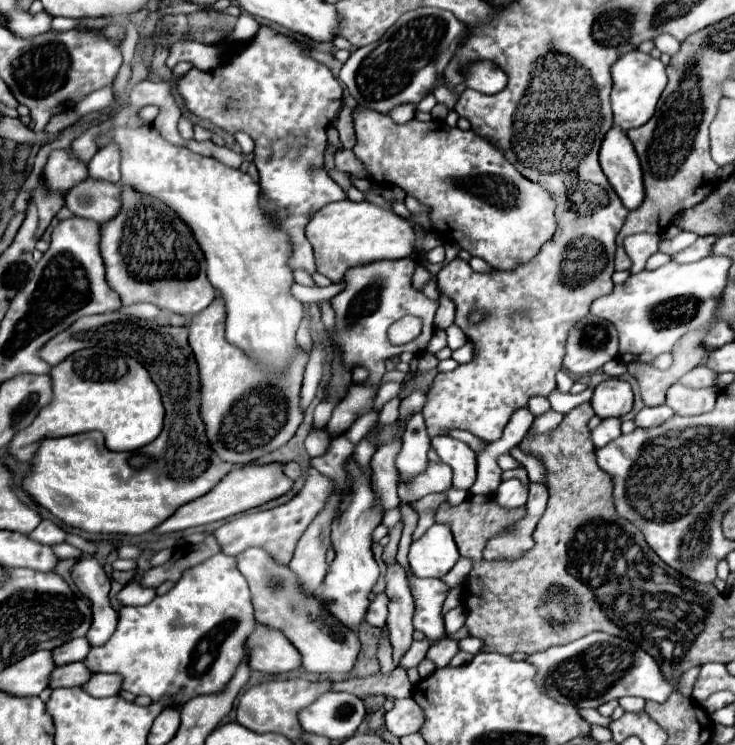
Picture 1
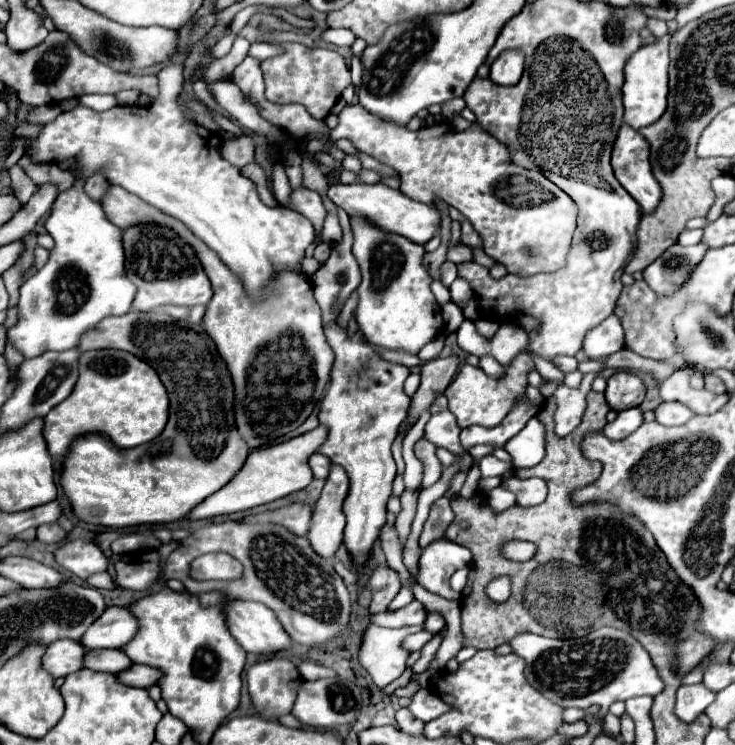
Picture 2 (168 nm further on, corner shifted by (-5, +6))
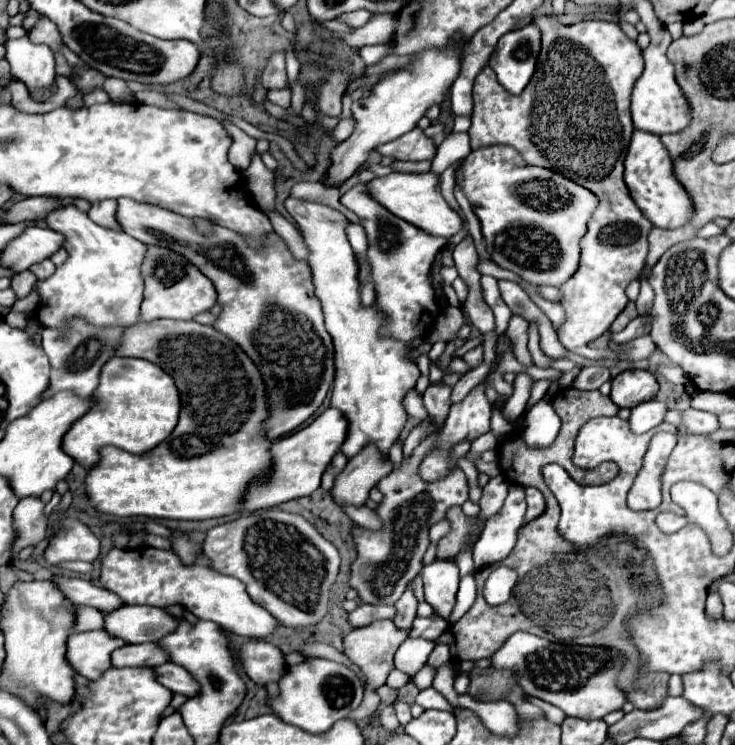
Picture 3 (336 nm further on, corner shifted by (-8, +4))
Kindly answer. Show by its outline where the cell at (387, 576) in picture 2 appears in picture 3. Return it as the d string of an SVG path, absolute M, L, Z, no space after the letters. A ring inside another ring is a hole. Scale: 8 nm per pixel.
M438 433L428 435L414 451L410 459L402 461L402 467L398 471L392 471L390 475L382 477L378 481L378 489L384 493L384 501L378 505L378 515L384 521L382 531L374 533L368 529L356 527L354 541L358 547L358 557L352 563L352 575L350 575L350 587L358 589L358 597L362 603L370 605L394 605L410 579L414 579L422 569L422 555L428 547L428 527L434 521L440 521L446 511L452 505L462 505L468 499L468 483L464 471L456 465L464 453L470 449L470 441L460 441L450 447L450 473L446 477L440 477L436 481L424 481L420 477L420 463L424 457L436 447Z

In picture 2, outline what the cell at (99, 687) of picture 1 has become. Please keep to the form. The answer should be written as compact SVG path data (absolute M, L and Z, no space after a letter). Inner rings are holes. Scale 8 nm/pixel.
M131 665L129 669L119 673L119 679L131 687L151 687L151 685L157 685L161 677L163 673L159 669L147 667L147 665Z

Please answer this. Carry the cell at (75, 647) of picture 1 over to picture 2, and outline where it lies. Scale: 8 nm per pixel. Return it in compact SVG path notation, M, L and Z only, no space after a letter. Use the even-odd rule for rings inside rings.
M111 605L105 609L105 613L87 629L81 643L87 645L87 649L119 649L127 645L135 633L139 631L137 619L127 607Z

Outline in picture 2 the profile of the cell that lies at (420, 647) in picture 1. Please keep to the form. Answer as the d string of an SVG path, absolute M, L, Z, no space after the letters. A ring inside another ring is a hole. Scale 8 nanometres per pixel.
M407 667L399 679L396 679L385 687L384 692L387 693L387 695L392 695L396 689L405 687L409 683L412 675L412 669Z

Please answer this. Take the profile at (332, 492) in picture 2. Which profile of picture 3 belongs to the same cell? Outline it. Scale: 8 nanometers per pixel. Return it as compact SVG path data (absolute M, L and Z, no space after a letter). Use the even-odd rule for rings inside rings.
M366 447L354 459L348 461L344 471L336 477L330 495L342 509L346 505L362 507L368 501L370 489L390 471L390 459L380 457L380 453L374 447Z

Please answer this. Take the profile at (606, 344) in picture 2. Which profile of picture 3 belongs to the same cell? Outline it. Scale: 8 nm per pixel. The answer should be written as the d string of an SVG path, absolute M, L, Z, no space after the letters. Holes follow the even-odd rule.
M636 317L620 333L612 333L610 341L614 341L614 343L628 343L628 341L632 341L636 337L642 337L642 335L648 335L648 333L650 333L650 317Z

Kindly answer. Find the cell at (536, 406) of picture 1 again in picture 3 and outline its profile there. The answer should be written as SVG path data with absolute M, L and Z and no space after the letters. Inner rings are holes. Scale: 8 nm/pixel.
M510 317L510 323L508 323L508 329L506 329L504 335L510 339L516 359L524 367L532 367L534 365L532 355L530 355L530 351L526 347L526 343L528 343L528 323L522 317Z

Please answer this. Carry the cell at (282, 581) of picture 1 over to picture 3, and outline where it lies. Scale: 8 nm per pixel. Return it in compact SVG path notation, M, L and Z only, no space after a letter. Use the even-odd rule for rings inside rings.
M280 509L256 511L212 527L202 551L216 573L240 579L252 601L268 609L280 625L312 627L328 615L328 601L340 573L340 555L304 517Z

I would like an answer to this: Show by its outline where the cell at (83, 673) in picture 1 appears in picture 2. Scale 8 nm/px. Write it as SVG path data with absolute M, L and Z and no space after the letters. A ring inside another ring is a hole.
M93 649L85 655L85 667L93 671L107 671L117 675L131 665L133 661L121 649Z

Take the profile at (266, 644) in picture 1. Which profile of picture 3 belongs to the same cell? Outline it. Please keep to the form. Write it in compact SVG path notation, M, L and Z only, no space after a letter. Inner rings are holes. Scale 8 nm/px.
M154 547L112 549L102 559L100 583L108 591L116 593L128 605L168 607L168 603L172 605L178 603L186 607L190 613L194 613L198 619L214 621L224 631L230 631L246 639L266 639L278 627L274 615L270 615L264 607L258 607L250 599L242 581L218 575L210 571L210 567L206 565L188 567L180 561L180 557L174 551L164 551Z

